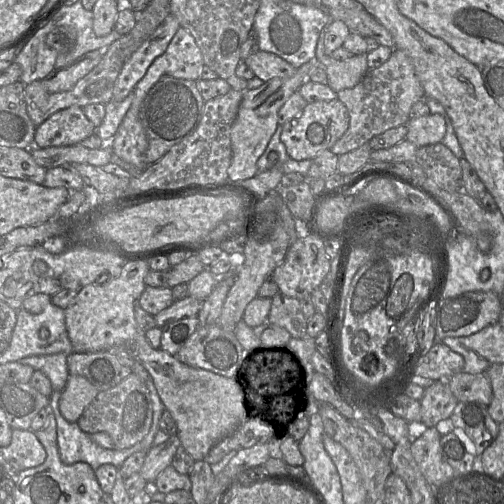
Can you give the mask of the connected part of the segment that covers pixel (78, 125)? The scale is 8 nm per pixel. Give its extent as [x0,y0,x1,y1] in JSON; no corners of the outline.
[34,105,95,147]

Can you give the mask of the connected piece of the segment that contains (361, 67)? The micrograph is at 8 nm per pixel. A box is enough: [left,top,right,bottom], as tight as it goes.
[315,29,368,92]

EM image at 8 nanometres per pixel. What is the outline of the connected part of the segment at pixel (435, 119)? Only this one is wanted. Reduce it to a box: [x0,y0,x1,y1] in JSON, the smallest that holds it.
[406,114,446,147]

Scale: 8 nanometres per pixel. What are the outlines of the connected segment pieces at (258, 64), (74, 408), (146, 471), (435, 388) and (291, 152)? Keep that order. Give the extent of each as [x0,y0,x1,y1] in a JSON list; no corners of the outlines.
[[243,50,296,82],[59,374,98,422],[140,435,180,483],[420,381,458,428],[280,99,349,161]]

